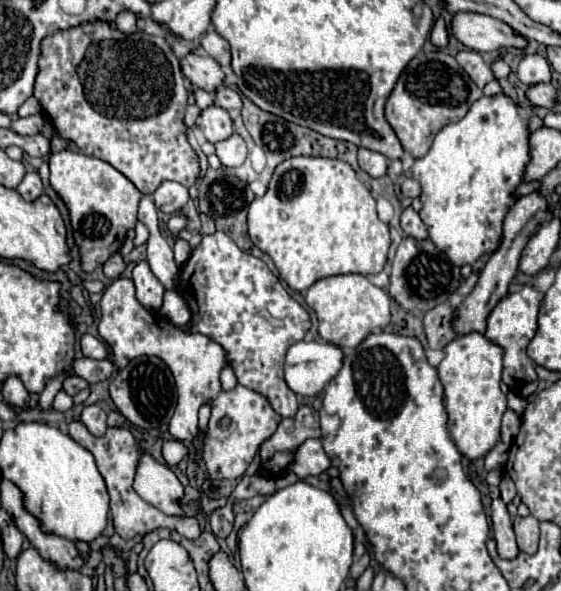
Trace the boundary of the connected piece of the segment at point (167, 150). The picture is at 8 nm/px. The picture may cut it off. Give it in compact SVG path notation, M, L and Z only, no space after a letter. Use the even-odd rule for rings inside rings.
M102 20L82 22L78 26L58 30L42 40L34 96L64 140L72 140L86 156L112 164L140 192L152 194L164 180L180 182L186 188L196 184L200 164L188 142L188 128L184 124L188 92L180 60L174 56L164 36L148 36L144 32L122 34L114 28L114 24ZM78 46L86 46L82 60L78 60Z

